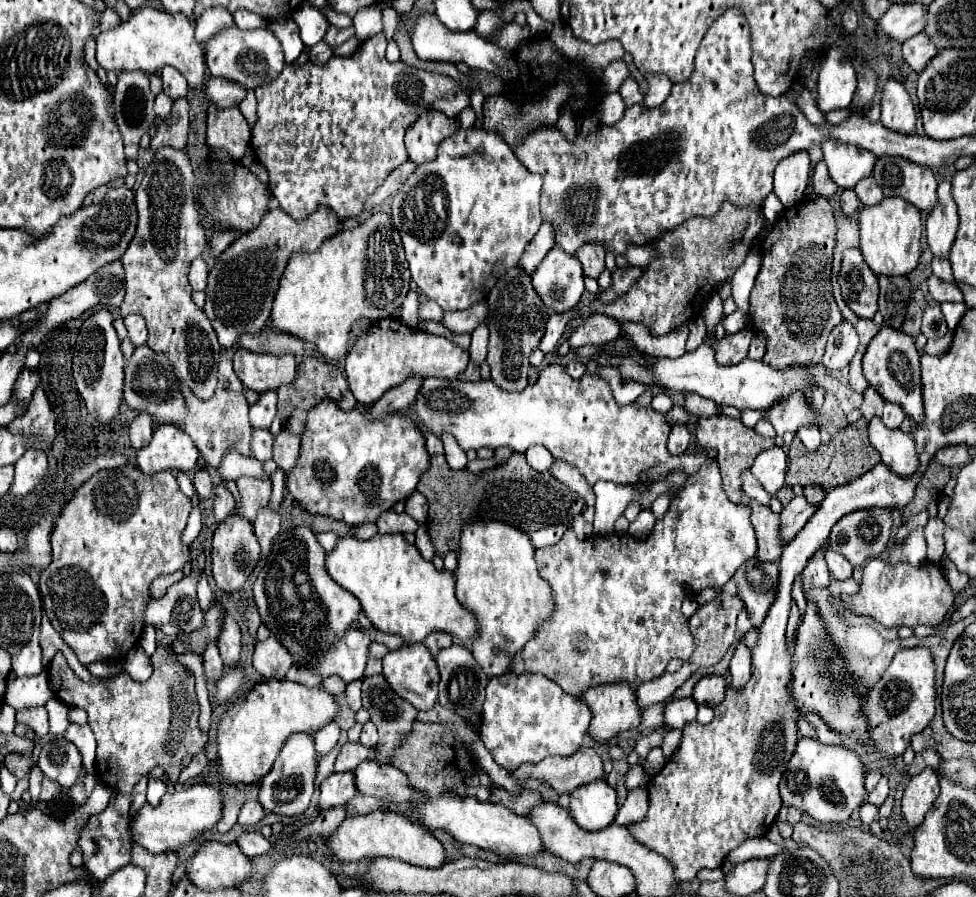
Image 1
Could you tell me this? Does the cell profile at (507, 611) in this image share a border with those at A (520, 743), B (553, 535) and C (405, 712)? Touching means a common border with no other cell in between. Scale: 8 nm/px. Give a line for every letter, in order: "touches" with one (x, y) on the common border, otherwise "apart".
A: touches (498, 675)
B: touches (531, 540)
C: apart

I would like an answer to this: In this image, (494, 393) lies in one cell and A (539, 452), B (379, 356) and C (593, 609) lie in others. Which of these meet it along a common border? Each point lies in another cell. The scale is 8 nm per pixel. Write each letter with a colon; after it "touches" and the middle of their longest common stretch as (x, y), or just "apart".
A: touches (544, 446)
B: touches (440, 377)
C: touches (700, 467)

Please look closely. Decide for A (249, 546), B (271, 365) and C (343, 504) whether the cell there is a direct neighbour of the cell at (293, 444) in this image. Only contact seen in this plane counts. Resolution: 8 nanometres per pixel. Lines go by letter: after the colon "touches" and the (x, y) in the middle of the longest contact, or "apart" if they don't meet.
A: apart
B: apart
C: touches (297, 456)

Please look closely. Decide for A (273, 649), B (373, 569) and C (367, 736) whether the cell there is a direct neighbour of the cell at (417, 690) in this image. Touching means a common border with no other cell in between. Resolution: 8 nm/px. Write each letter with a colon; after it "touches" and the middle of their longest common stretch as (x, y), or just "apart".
A: apart
B: touches (412, 643)
C: apart

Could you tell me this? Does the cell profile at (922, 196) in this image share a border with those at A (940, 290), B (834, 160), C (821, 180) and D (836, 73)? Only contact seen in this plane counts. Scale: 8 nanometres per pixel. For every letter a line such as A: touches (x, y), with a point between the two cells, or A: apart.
A: apart
B: touches (873, 166)
C: apart
D: apart

